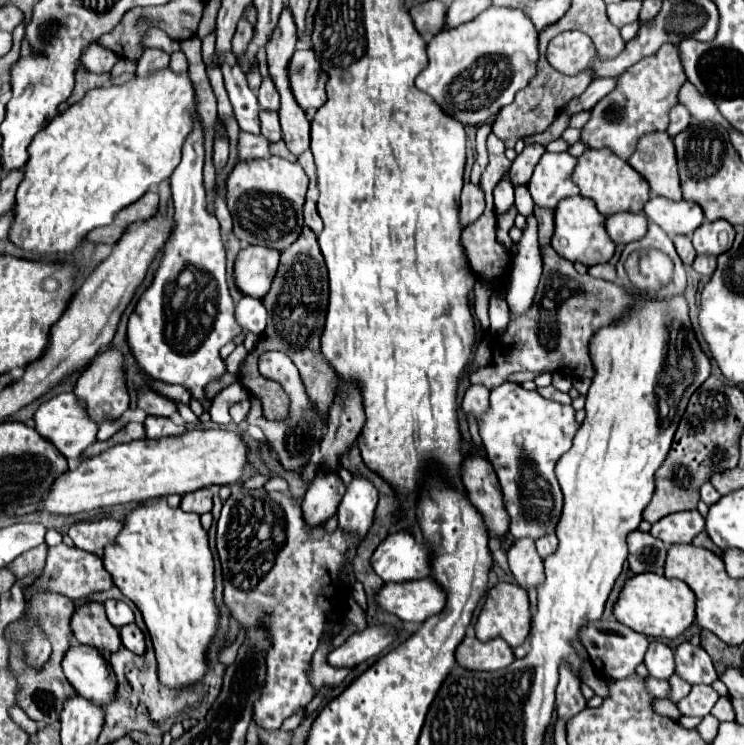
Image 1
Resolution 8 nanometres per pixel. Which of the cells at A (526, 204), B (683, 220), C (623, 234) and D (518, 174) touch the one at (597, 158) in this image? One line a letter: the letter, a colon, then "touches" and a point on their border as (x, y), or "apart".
A: apart
B: touches (646, 202)
C: touches (624, 211)
D: apart

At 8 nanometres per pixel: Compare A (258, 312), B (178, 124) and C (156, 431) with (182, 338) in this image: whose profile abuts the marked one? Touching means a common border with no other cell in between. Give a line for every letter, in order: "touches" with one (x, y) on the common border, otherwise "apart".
A: touches (236, 318)
B: touches (186, 138)
C: apart

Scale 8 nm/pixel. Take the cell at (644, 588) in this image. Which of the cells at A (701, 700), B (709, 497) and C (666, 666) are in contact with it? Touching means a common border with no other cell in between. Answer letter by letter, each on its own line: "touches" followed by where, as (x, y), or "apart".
A: apart
B: apart
C: touches (657, 638)

